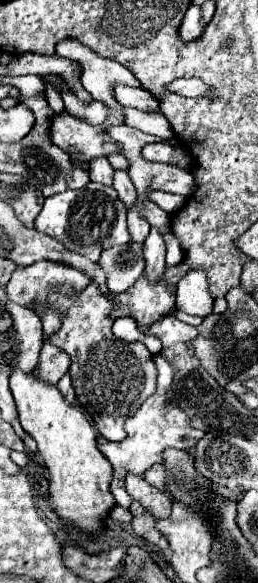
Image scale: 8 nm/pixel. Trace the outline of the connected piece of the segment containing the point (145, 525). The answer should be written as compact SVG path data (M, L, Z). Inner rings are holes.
M133 502L129 512L133 514L133 520L131 520L131 526L135 530L137 536L149 540L151 544L159 546L161 550L167 550L169 548L169 542L165 540L165 536L161 536L157 530L155 530L155 518L149 516L149 512L139 504L139 502Z

